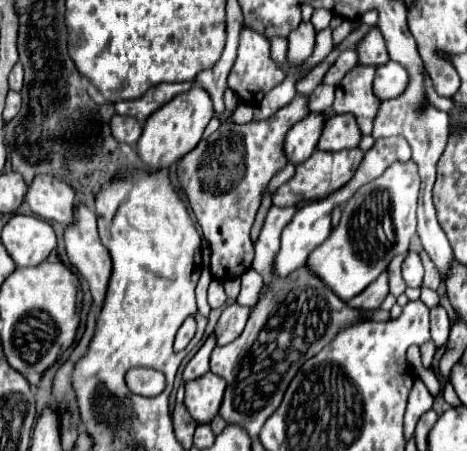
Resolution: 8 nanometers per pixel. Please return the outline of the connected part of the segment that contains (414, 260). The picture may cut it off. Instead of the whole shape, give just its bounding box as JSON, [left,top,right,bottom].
[403,249,423,287]

